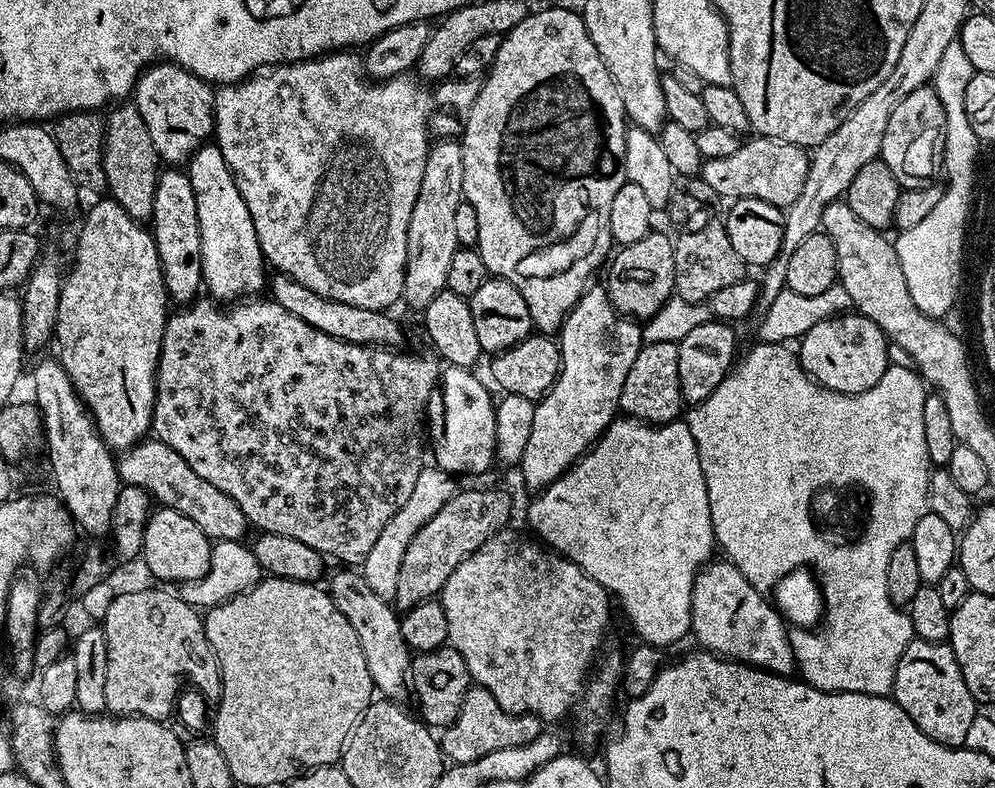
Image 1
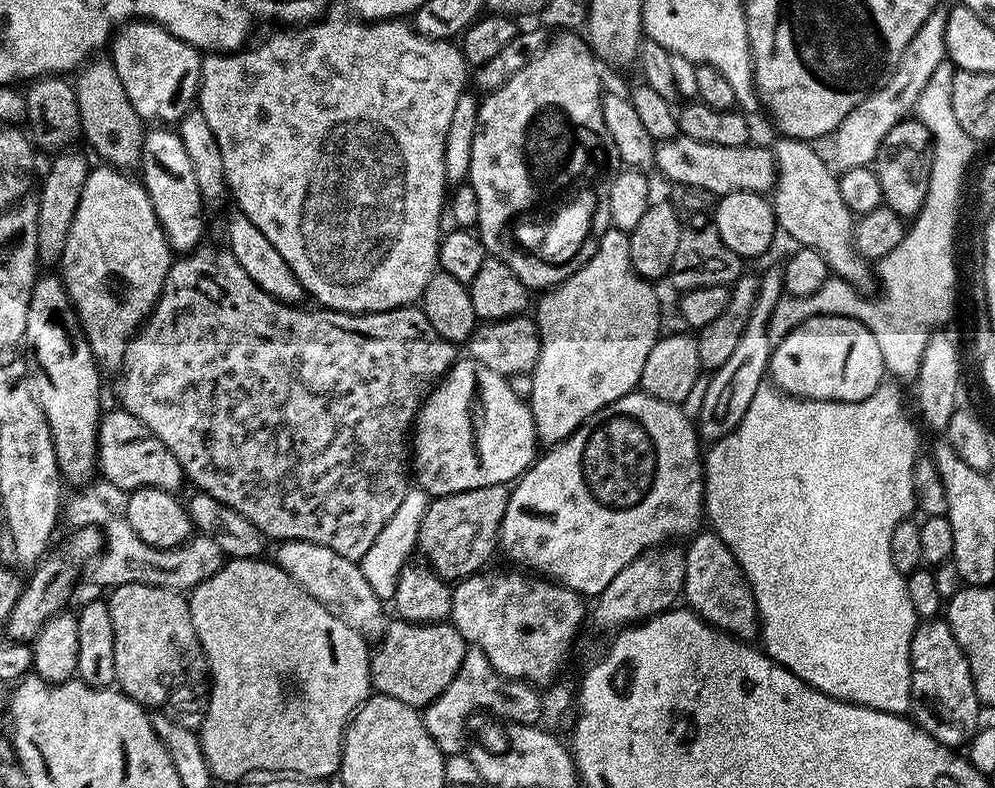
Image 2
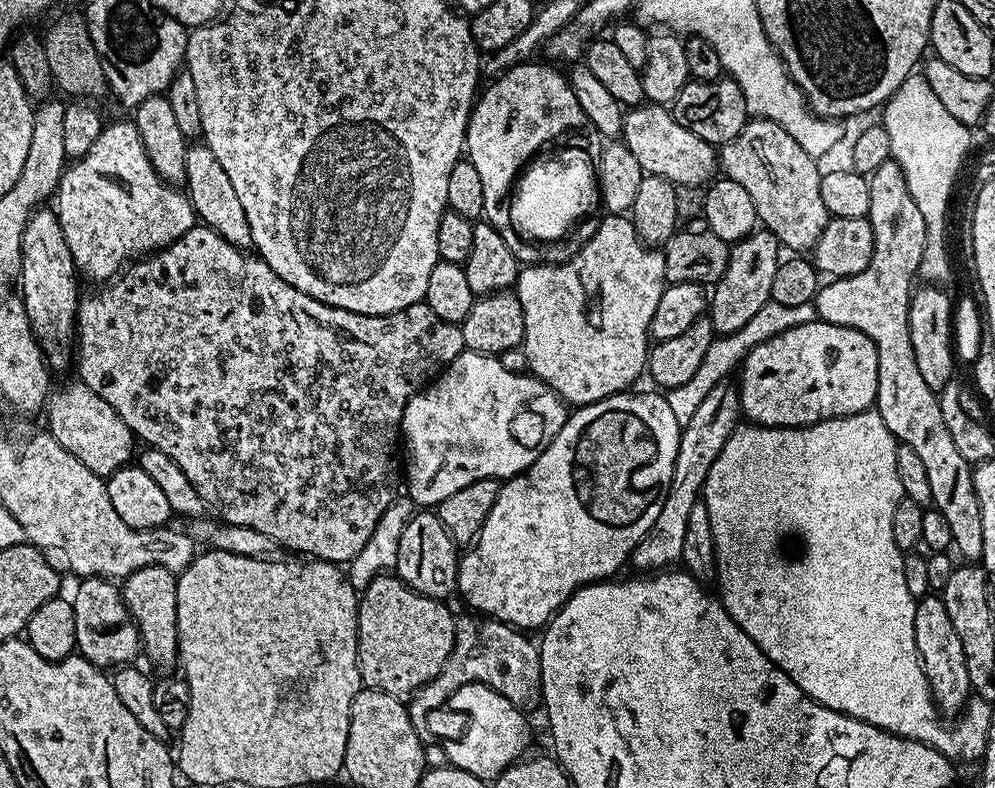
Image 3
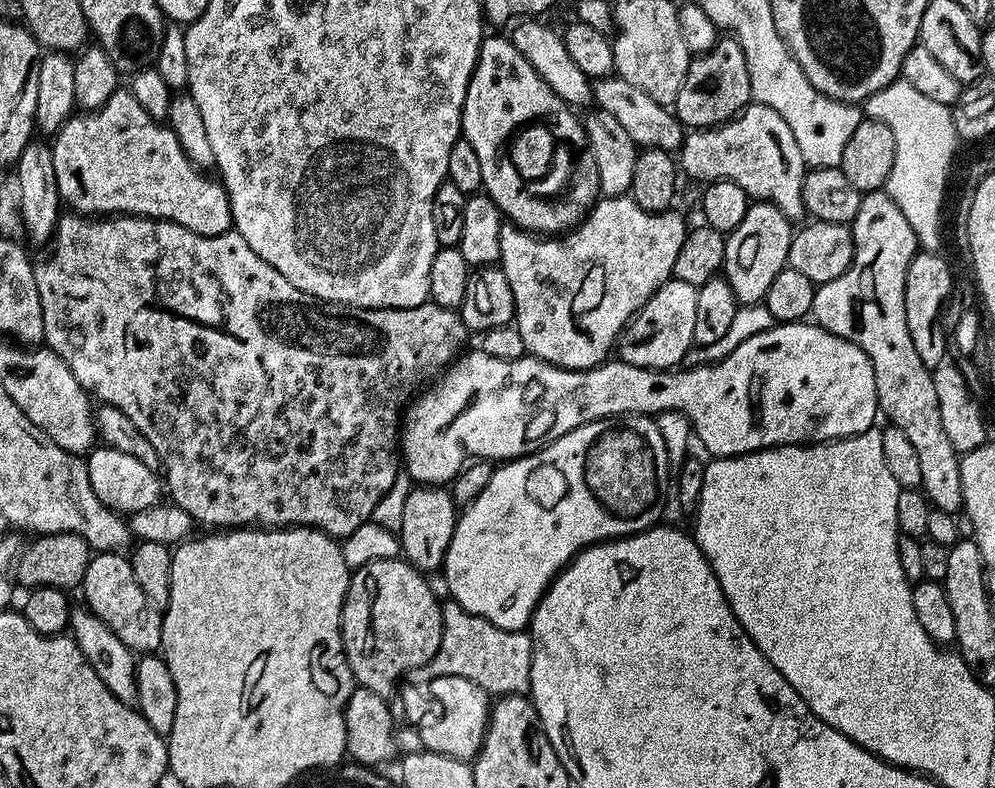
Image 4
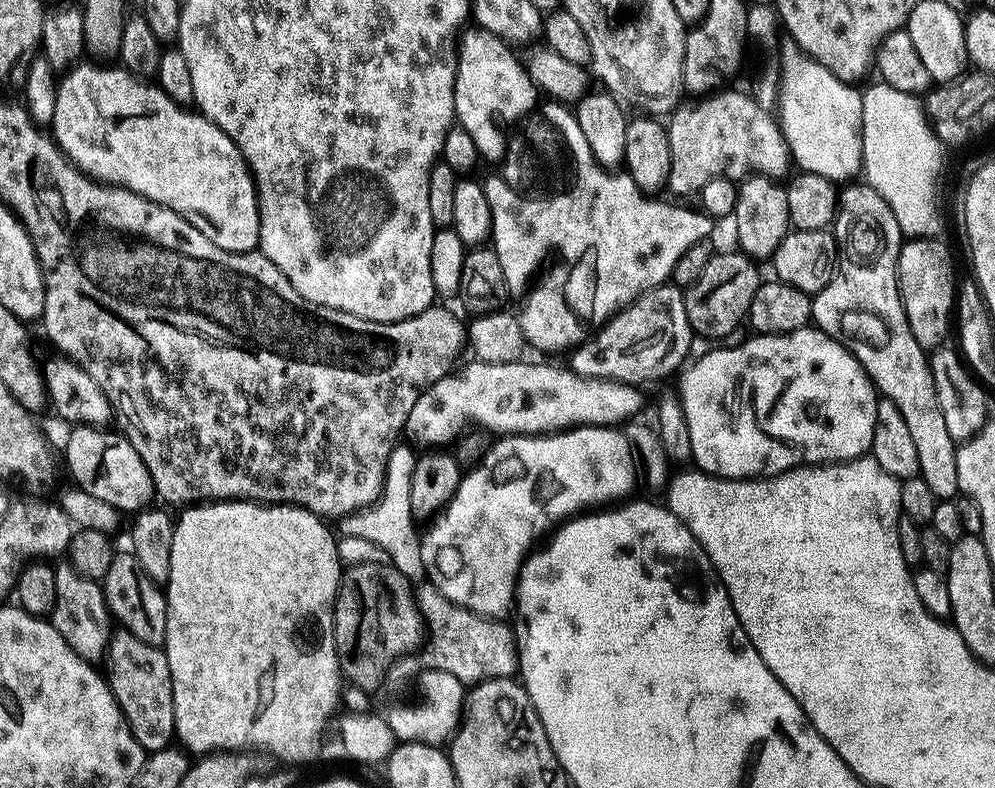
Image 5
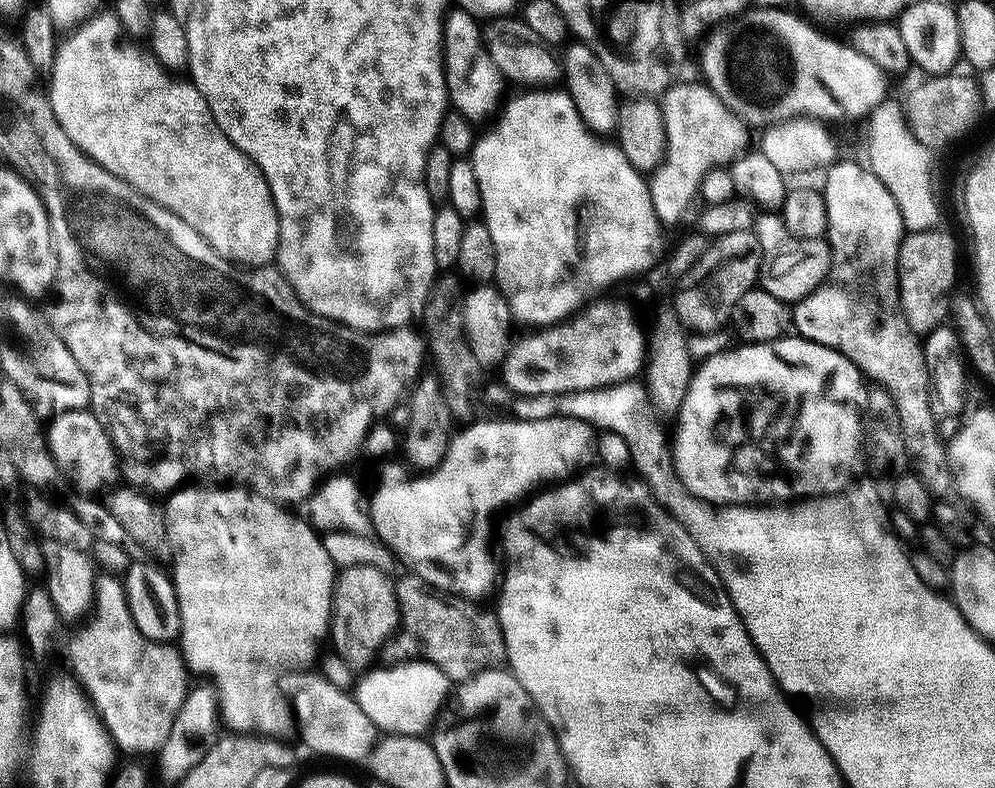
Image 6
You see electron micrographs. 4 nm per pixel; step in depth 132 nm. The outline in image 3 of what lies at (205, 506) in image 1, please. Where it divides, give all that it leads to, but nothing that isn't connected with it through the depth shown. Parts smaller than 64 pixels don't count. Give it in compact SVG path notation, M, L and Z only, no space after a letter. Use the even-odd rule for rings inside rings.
M83 382L75 383L68 384L57 392L55 389L49 395L46 405L47 431L66 451L74 454L74 458L78 458L78 462L82 462L86 470L105 478L110 477L119 468L127 468L133 463L137 441L130 426L122 422L118 410L114 410L114 406L106 402L106 398L98 398L98 394L94 394L94 390L90 390L90 386Z

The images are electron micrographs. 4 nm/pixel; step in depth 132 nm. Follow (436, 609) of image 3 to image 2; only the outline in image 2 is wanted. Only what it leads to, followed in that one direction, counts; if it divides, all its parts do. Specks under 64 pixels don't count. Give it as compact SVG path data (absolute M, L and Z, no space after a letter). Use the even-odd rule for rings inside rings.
M399 618L393 619L385 627L382 639L375 645L368 661L372 688L381 696L398 698L398 702L406 702L406 706L417 710L428 707L450 682L454 682L454 674L458 674L458 666L462 666L462 658L468 653L469 643L450 622L443 624L411 624Z

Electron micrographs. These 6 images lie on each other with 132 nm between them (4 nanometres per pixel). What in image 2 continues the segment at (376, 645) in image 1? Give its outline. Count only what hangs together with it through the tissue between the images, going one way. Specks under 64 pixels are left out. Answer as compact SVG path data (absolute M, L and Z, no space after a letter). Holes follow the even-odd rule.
M285 540L277 543L275 547L274 563L291 580L295 580L299 588L306 590L306 594L310 594L310 598L314 598L319 604L326 606L326 610L330 610L330 614L334 614L342 622L346 622L346 626L353 628L365 640L376 642L383 637L386 627L385 601L380 600L378 594L374 594L374 589L370 586L370 582L366 582L357 561L342 558L342 554L337 554L327 546L318 546L318 542Z

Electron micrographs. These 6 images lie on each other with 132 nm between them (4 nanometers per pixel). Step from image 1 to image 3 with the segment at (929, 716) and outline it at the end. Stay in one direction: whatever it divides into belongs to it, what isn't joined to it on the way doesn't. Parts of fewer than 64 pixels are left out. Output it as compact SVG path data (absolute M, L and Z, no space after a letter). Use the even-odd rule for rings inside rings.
M929 594L916 601L914 642L918 646L920 661L924 664L924 673L932 691L932 701L945 717L955 718L961 715L972 692L970 674L966 674L966 654L962 650L962 642L939 595Z

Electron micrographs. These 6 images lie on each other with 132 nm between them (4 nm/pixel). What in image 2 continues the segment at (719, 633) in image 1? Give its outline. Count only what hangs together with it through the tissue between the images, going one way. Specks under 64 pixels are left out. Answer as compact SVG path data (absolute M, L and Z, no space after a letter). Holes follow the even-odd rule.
M700 530L687 541L684 553L683 599L687 607L703 618L707 624L737 640L752 642L760 635L760 621L756 615L756 603L750 586L744 580L742 570L726 542L715 530Z

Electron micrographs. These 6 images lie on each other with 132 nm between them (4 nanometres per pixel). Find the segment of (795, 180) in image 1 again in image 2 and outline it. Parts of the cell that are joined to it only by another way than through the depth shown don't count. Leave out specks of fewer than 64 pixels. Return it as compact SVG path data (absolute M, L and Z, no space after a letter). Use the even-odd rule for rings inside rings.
M679 134L671 140L657 143L656 158L654 161L655 171L662 175L672 184L689 184L702 190L710 190L713 196L719 198L731 192L759 192L768 194L776 187L776 166L771 151L764 148L752 148L753 146L710 146L710 142L694 142L694 138L686 138Z

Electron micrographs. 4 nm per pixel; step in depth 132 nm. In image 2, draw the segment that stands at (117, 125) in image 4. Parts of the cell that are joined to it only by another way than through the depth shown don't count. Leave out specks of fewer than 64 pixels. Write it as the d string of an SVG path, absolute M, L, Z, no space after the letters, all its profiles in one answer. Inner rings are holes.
M111 166L93 167L86 178L86 186L82 186L82 198L78 198L78 210L74 210L74 222L70 222L70 234L66 237L66 246L60 252L60 263L58 265L59 275L63 279L64 286L67 288L68 297L71 300L72 309L80 321L80 328L88 339L93 358L101 369L119 369L124 362L124 351L126 346L132 341L141 324L147 320L152 307L158 302L160 291L164 285L166 274L171 270L174 263L174 253L168 247L168 239L154 214L154 206L148 197L148 191L144 189L143 183L139 179L131 180L127 171Z

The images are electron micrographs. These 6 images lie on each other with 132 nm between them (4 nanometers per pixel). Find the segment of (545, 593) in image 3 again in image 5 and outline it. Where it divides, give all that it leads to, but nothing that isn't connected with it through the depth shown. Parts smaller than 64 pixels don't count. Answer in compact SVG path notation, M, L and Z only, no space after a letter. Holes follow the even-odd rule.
M581 426L555 434L542 436L505 435L503 438L497 439L490 451L484 456L484 459L469 471L472 473L469 476L467 473L461 479L454 498L435 519L435 522L431 525L433 528L428 533L423 533L421 539L422 560L425 562L430 582L439 592L446 594L446 598L453 600L458 606L477 612L480 616L507 617L507 612L511 613L513 611L516 598L516 580L520 577L520 568L523 567L526 557L533 551L534 545L532 543L543 532L545 534L551 533L557 526L565 523L565 521L575 517L577 514L584 514L589 510L599 509L601 506L612 506L625 498L631 497L633 495L631 492L636 488L636 468L638 472L637 453L634 451L633 445L627 439L625 433L616 426Z

